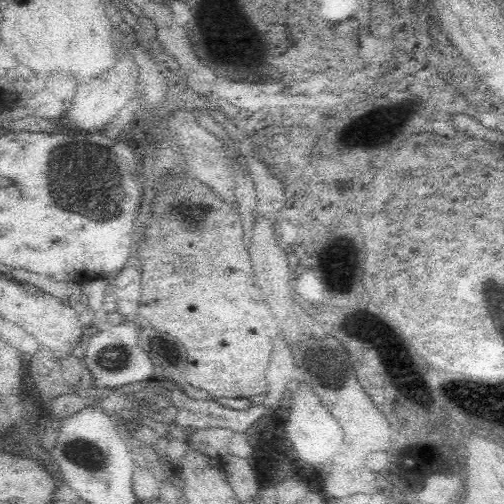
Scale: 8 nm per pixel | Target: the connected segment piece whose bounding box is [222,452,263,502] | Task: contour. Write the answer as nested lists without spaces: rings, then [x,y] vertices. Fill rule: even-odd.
[[[229,452],[222,456],[223,470],[227,473],[227,482],[244,502],[252,502],[263,492],[256,483],[256,474],[248,459],[234,456]]]

